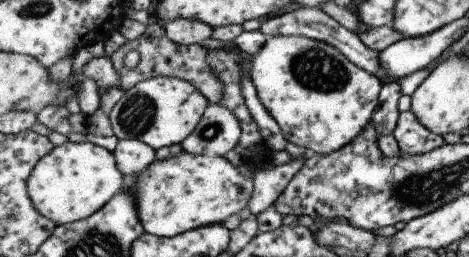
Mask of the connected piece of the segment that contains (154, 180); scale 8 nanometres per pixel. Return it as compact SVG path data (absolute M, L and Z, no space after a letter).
M187 151L168 159L156 159L141 174L128 179L128 185L131 184L136 185L136 205L146 232L167 238L207 225L224 224L231 215L237 215L241 210L249 208L254 191L253 177L249 179L239 174L236 166L224 157L192 155Z

